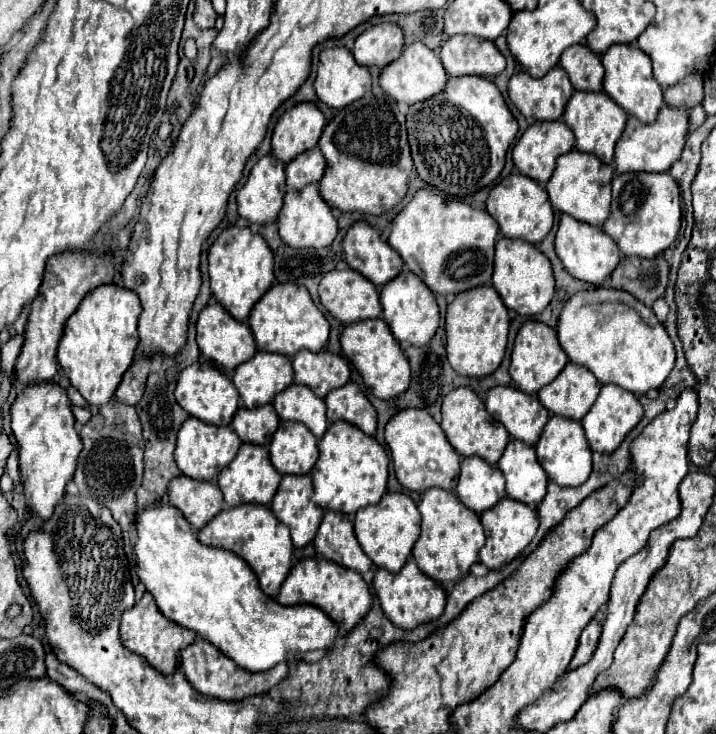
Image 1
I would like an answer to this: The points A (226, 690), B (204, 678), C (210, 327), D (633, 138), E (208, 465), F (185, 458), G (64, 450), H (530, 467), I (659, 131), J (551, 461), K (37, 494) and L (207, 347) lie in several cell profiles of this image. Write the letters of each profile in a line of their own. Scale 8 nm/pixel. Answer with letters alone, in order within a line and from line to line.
A B
C L
D I
E F
G K
H
J

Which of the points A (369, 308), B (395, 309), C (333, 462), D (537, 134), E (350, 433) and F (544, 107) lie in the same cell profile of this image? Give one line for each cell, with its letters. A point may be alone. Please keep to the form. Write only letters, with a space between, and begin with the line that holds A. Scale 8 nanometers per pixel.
A
B
C E
D
F

